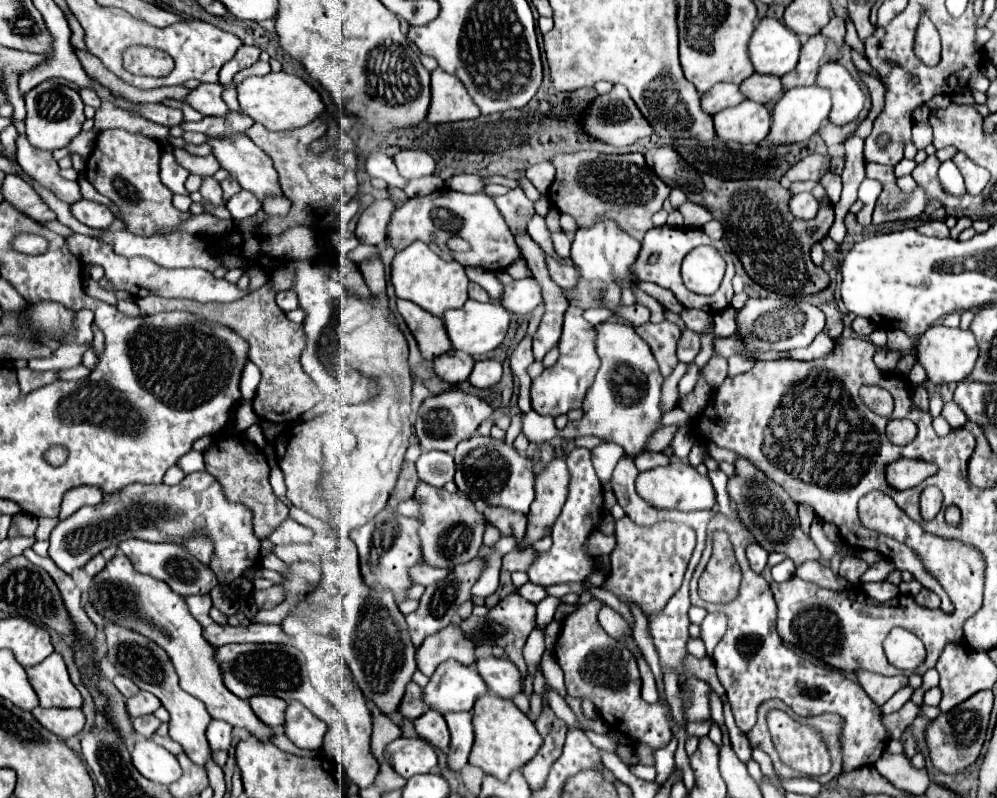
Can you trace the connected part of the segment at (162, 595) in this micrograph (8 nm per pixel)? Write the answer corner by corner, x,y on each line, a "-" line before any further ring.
118,552
106,564
106,568
98,576
94,576
88,596
92,606
106,620
112,620
126,628
134,628
136,632
144,634
146,638
154,640
160,648
164,648
176,668
176,674
180,676
180,686
188,694
200,698
206,704
206,710
212,718
224,720
236,728
244,728
260,740
270,740
272,728
268,728
260,718
256,718
248,702
240,700
224,686
220,666
214,660
214,648
204,640
202,628
190,614
186,600
180,594
172,592
168,584
136,572
132,562
122,552

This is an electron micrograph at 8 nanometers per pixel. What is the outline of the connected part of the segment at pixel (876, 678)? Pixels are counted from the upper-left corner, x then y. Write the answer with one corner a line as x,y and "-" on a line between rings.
858,670
856,672
860,686
864,688
864,692
874,700
874,704
882,706
884,702
888,702
900,688
904,688
908,684
906,676
894,676
894,678
886,678
880,674
872,674
872,672
864,672

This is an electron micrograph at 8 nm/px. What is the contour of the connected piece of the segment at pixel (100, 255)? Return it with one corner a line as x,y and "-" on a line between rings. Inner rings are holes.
72,234
72,236
66,238
66,244
72,250
72,254
82,258
82,262
100,264
104,268
104,272
106,272
104,276
118,290
126,290
136,298
154,294
154,296
162,296
162,298
190,298
190,300
198,300
198,302
234,302
234,300
240,300
242,296
250,294
250,288
240,290
236,284
232,284
228,280
216,280
210,272
200,270
200,268
168,270
168,268
162,268
162,266
154,264
150,258
144,258
144,256
124,258
124,256
116,254
108,242
102,242
98,238
-
142,290
144,290
144,294
140,294

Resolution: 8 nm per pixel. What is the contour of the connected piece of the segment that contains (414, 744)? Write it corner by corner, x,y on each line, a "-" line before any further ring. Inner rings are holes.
422,738
394,740
392,744
388,744
386,758
392,764
392,768
404,778
432,772
438,764
434,748

